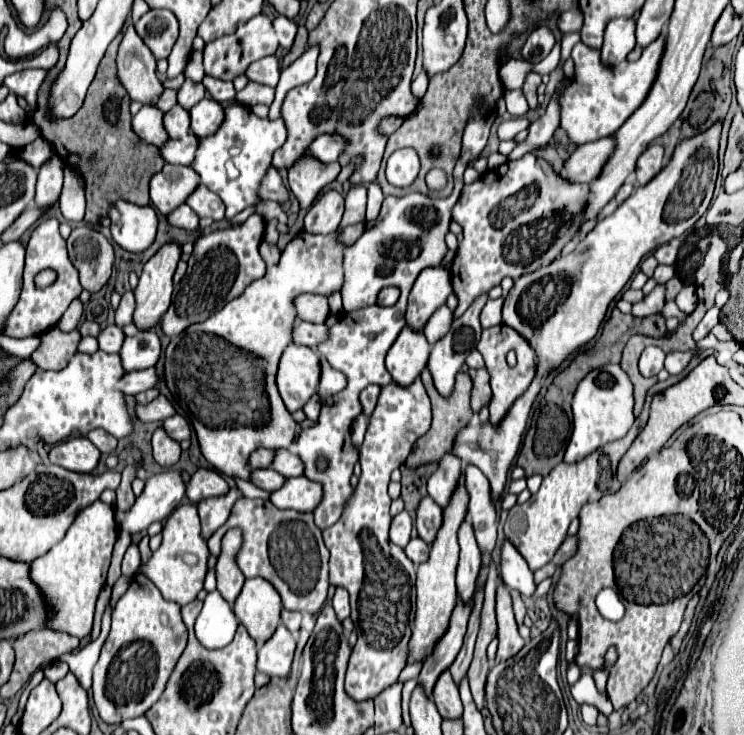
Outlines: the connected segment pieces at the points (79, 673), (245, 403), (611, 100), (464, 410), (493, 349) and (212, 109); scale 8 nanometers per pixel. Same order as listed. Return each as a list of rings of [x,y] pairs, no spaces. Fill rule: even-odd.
[[[107,606],[105,614],[103,614],[103,624],[101,624],[101,634],[99,634],[99,638],[93,640],[93,642],[83,644],[83,648],[79,648],[79,650],[75,650],[75,652],[65,654],[59,658],[59,661],[69,664],[71,672],[77,676],[77,680],[81,682],[81,686],[83,686],[85,690],[91,688],[91,672],[93,672],[93,666],[97,664],[101,646],[103,646],[103,642],[105,642],[105,638],[107,638],[109,622],[111,622],[111,608]]]
[[[351,186],[345,198],[347,198],[345,214],[335,232],[323,236],[323,234],[309,234],[301,230],[285,246],[285,250],[281,252],[281,260],[273,268],[269,268],[263,278],[249,284],[241,296],[231,300],[225,308],[209,316],[205,322],[193,324],[181,334],[181,342],[177,344],[173,354],[173,370],[165,372],[167,386],[173,394],[179,414],[183,414],[191,422],[193,430],[197,432],[201,454],[219,472],[231,478],[249,480],[251,468],[247,466],[247,456],[251,456],[255,448],[289,448],[297,434],[297,422],[287,412],[279,396],[279,390],[275,388],[275,376],[283,350],[293,342],[291,328],[295,328],[295,320],[297,320],[295,296],[301,294],[331,296],[333,292],[341,292],[343,288],[343,252],[347,244],[343,244],[339,236],[343,228],[365,220],[367,188]]]
[[[663,32],[643,50],[643,56],[637,62],[623,60],[617,66],[603,66],[599,50],[593,50],[583,42],[573,48],[571,58],[575,62],[575,78],[561,98],[561,128],[567,130],[569,138],[575,144],[595,142],[599,138],[611,136],[625,124],[625,120],[639,108],[639,104],[643,104],[647,92],[651,90],[651,84],[655,82],[655,72],[659,70],[665,42],[667,34]]]
[[[425,370],[421,374],[421,380],[425,384],[425,390],[431,398],[431,406],[433,406],[433,424],[429,428],[429,432],[425,434],[425,438],[419,438],[405,462],[405,466],[409,468],[419,468],[423,464],[431,464],[431,462],[439,462],[445,454],[449,454],[453,450],[453,444],[455,444],[455,438],[457,434],[461,432],[461,428],[465,428],[469,424],[469,420],[473,418],[473,412],[471,412],[471,388],[473,388],[473,382],[469,378],[469,374],[465,372],[459,372],[457,374],[457,382],[455,382],[455,390],[449,398],[443,398],[435,386],[433,386],[433,380],[431,380],[431,374],[429,370]]]
[[[505,324],[483,330],[483,336],[481,336],[479,344],[477,344],[477,350],[483,354],[485,368],[487,368],[489,376],[491,376],[491,390],[493,390],[493,396],[491,396],[491,402],[489,402],[491,424],[499,426],[501,420],[505,418],[505,414],[509,412],[509,408],[513,406],[513,402],[529,388],[531,380],[535,378],[535,352],[515,330],[507,328]],[[509,350],[513,350],[517,354],[517,364],[515,366],[509,366],[507,360],[505,360]]]
[[[203,98],[195,108],[189,110],[189,114],[191,114],[191,130],[199,138],[213,136],[219,124],[223,124],[223,106],[211,98]]]

